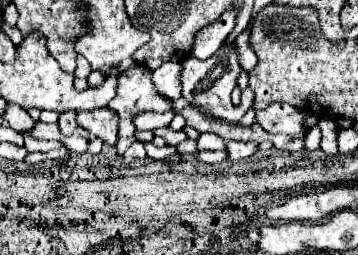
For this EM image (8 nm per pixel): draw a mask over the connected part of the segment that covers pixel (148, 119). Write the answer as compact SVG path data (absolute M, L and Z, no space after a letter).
M138 112L138 116L134 116L134 126L136 130L154 130L154 128L166 128L170 124L170 120L174 118L174 112Z

